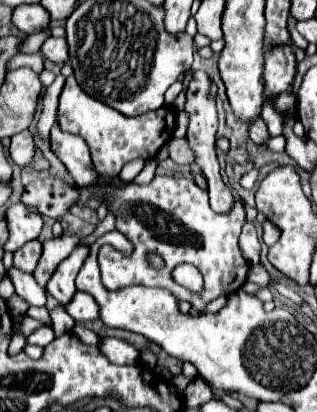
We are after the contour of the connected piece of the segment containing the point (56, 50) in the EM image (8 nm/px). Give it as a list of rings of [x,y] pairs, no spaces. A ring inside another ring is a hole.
[[[47,38],[41,46],[41,54],[51,62],[67,62],[67,42],[65,38]]]

